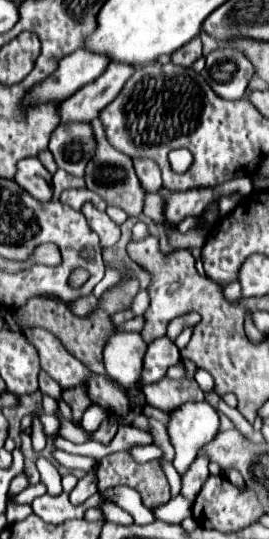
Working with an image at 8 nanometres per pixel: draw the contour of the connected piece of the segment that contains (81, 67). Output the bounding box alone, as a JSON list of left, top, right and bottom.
[25,50,111,106]

